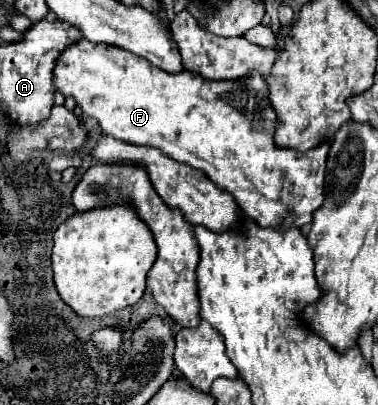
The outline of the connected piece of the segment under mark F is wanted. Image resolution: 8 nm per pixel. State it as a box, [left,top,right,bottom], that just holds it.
[53,38,329,228]

